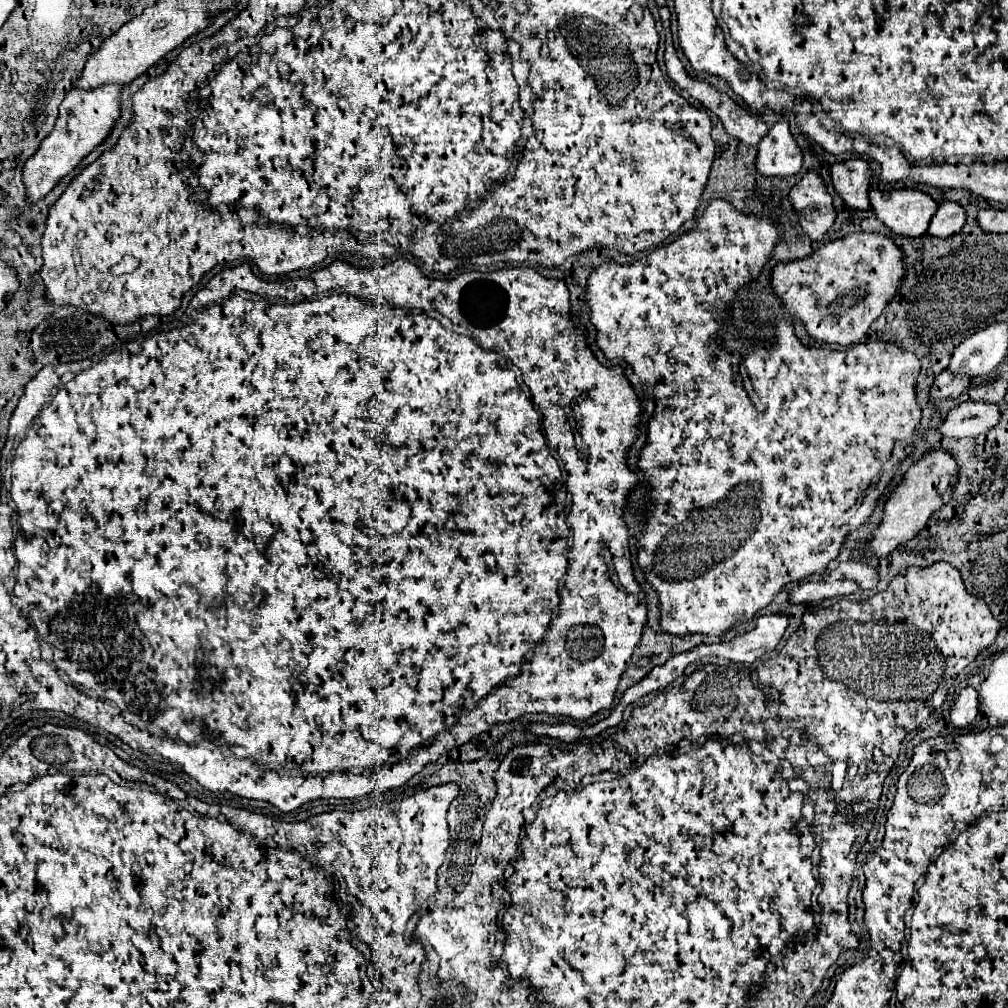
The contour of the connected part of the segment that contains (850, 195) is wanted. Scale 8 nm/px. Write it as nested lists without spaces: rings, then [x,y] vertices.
[[[852,158],[846,162],[836,162],[830,166],[830,176],[834,190],[844,200],[848,208],[854,210],[870,210],[868,202],[868,184],[870,184],[870,168],[862,158]]]

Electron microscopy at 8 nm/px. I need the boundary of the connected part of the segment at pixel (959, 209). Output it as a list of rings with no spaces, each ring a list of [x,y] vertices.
[[[942,202],[936,210],[936,214],[932,216],[932,222],[928,226],[928,236],[936,236],[936,238],[948,238],[956,232],[962,230],[966,222],[966,210],[962,204],[958,202]]]

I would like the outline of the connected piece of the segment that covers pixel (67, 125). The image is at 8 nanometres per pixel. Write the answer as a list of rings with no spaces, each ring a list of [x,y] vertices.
[[[110,84],[100,86],[98,90],[70,90],[60,104],[60,114],[54,124],[54,130],[42,140],[34,156],[22,166],[22,182],[26,188],[26,202],[34,204],[42,200],[66,174],[70,174],[80,160],[90,154],[110,132],[114,120],[118,118],[118,92],[122,86]]]

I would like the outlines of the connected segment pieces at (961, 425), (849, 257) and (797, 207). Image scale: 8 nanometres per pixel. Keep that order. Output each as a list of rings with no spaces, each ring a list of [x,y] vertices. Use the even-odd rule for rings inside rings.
[[[962,402],[946,414],[938,432],[948,438],[976,438],[996,426],[998,420],[998,406],[988,402]]]
[[[858,232],[828,242],[806,258],[778,262],[772,268],[770,286],[782,310],[796,314],[814,340],[850,346],[866,336],[870,324],[896,294],[904,270],[902,252],[888,236]]]
[[[812,170],[806,172],[802,180],[790,190],[790,202],[798,216],[800,228],[810,236],[810,240],[820,242],[836,218],[832,198],[826,192],[820,176]]]

